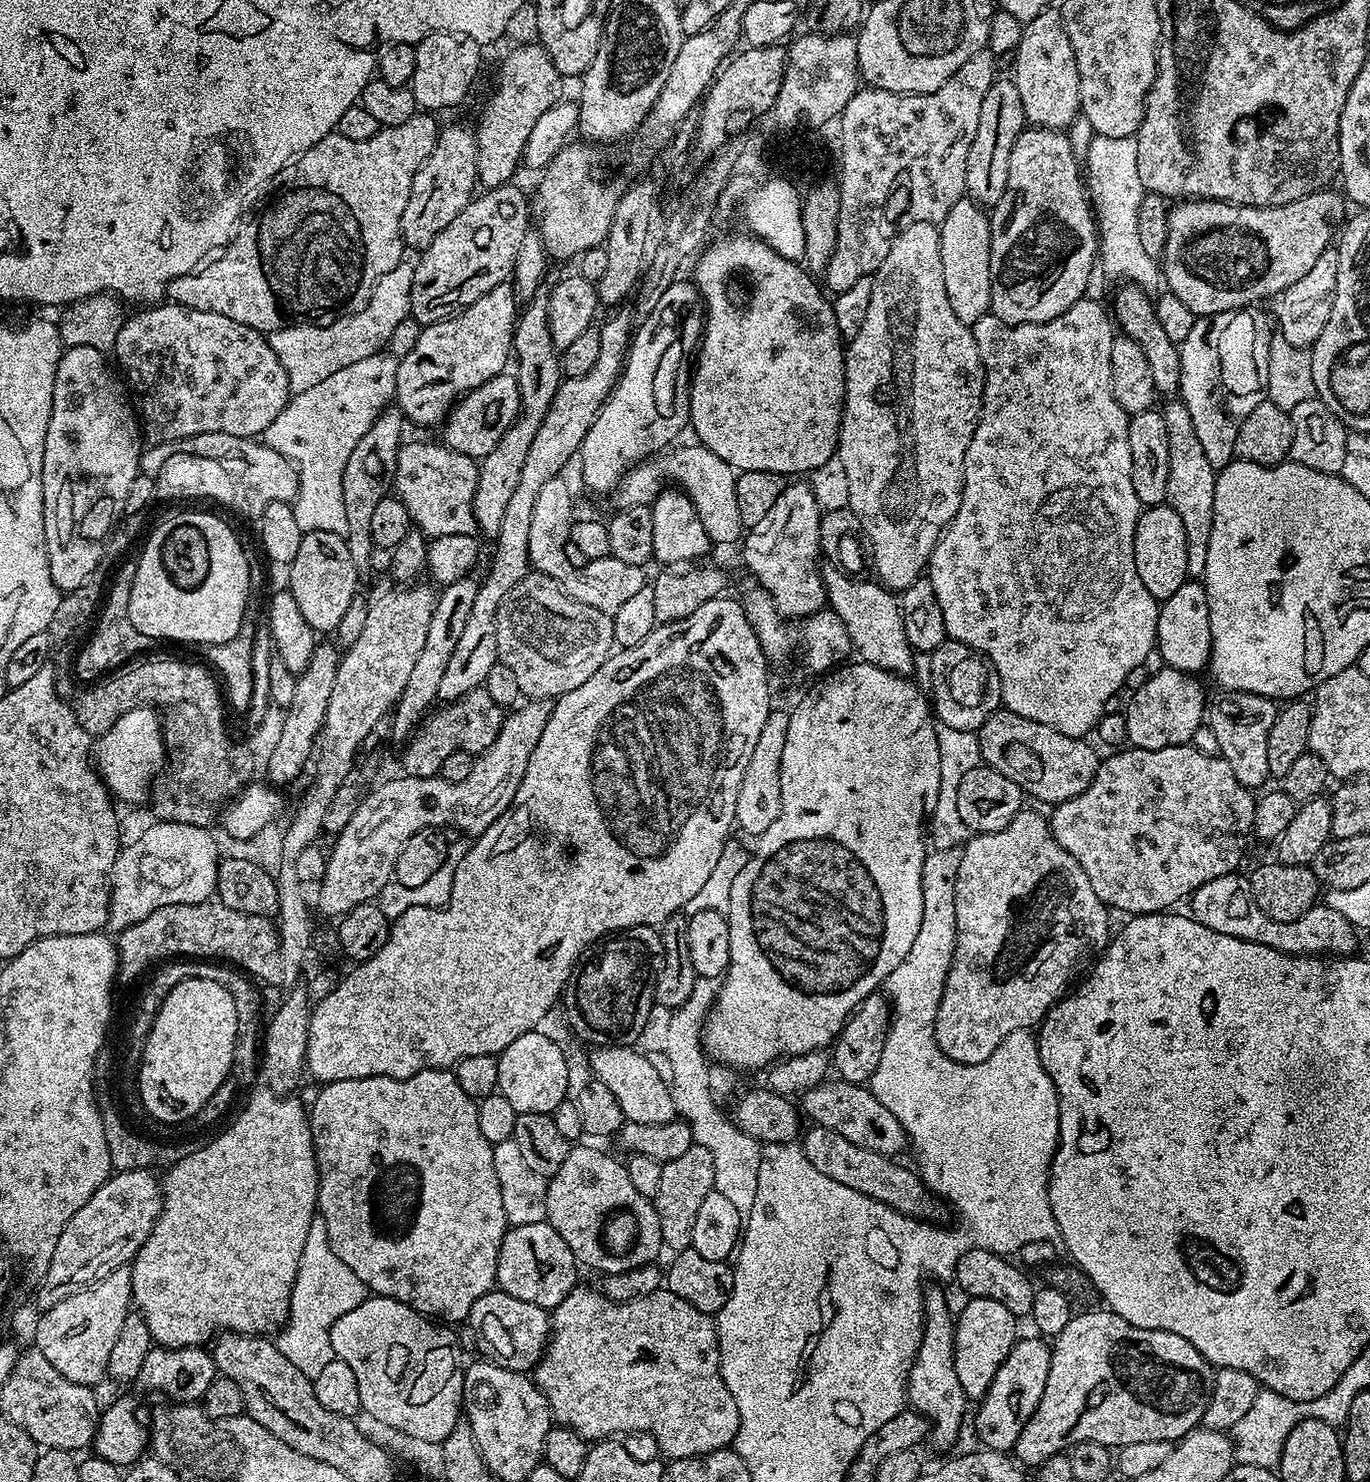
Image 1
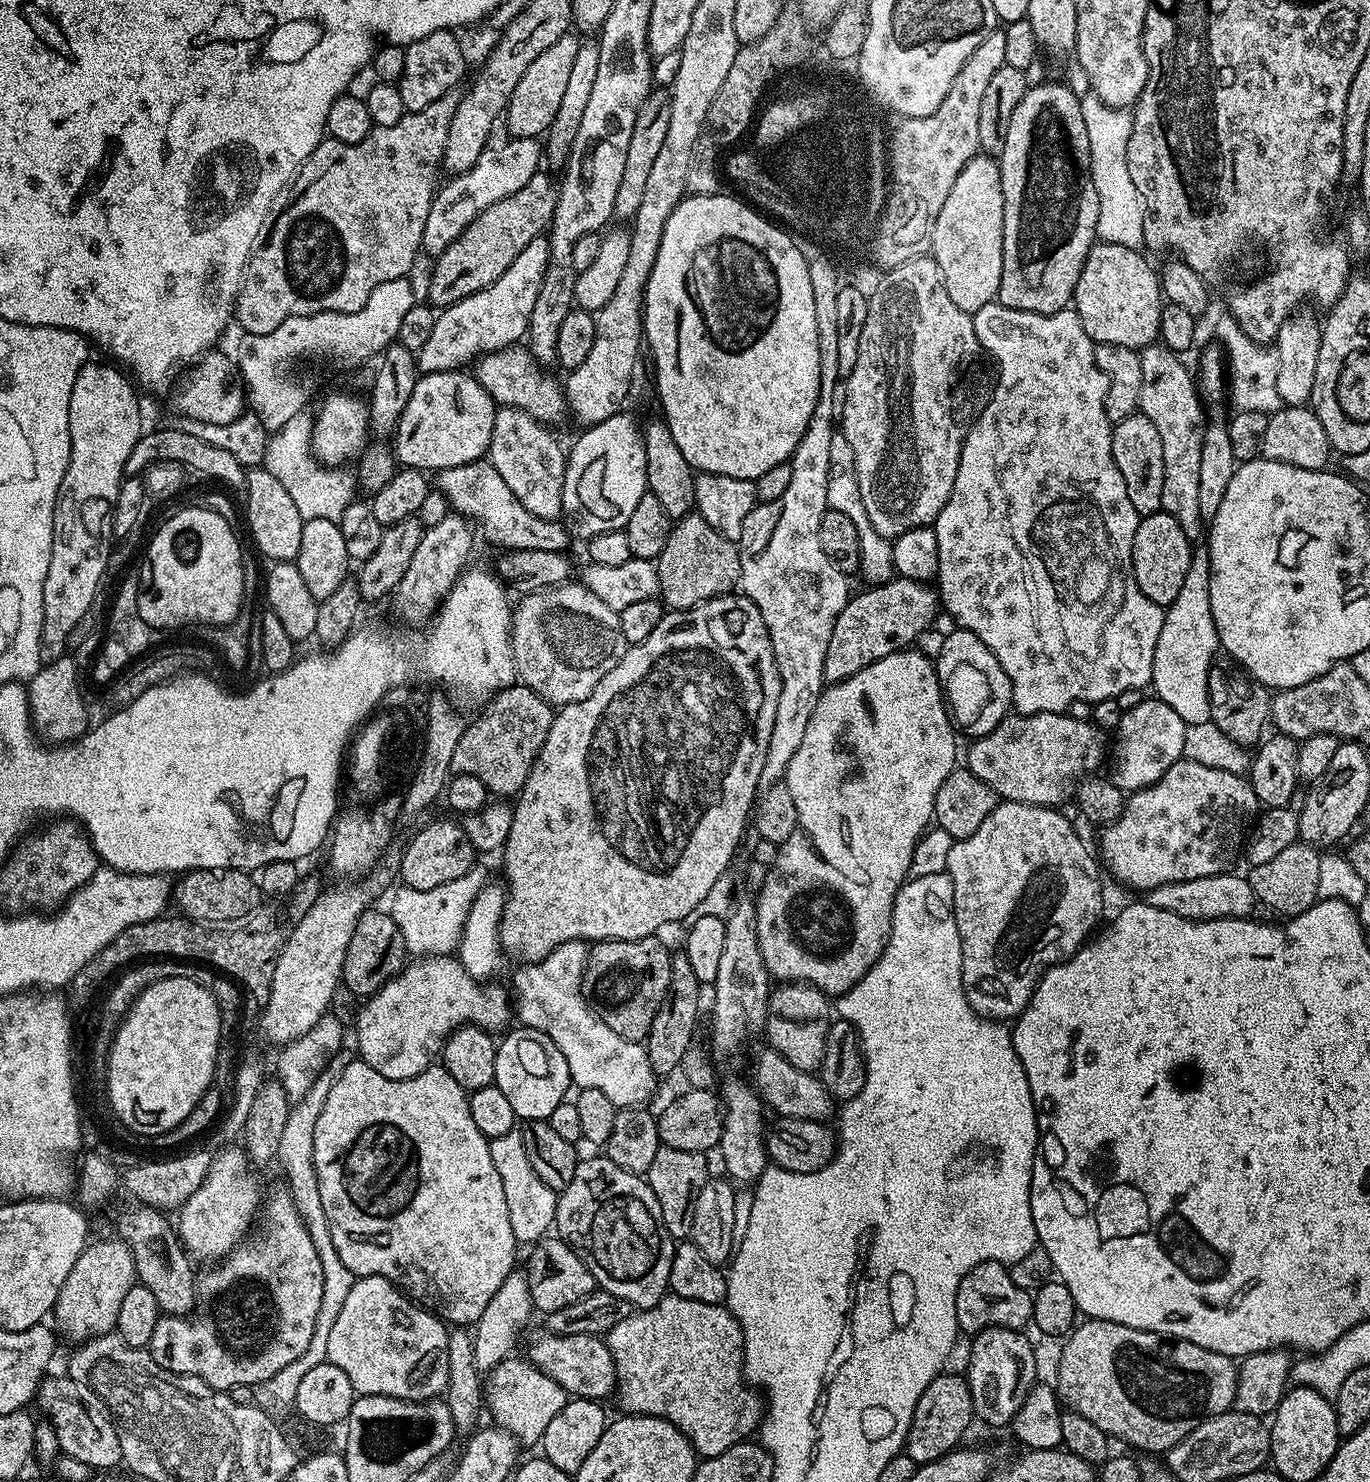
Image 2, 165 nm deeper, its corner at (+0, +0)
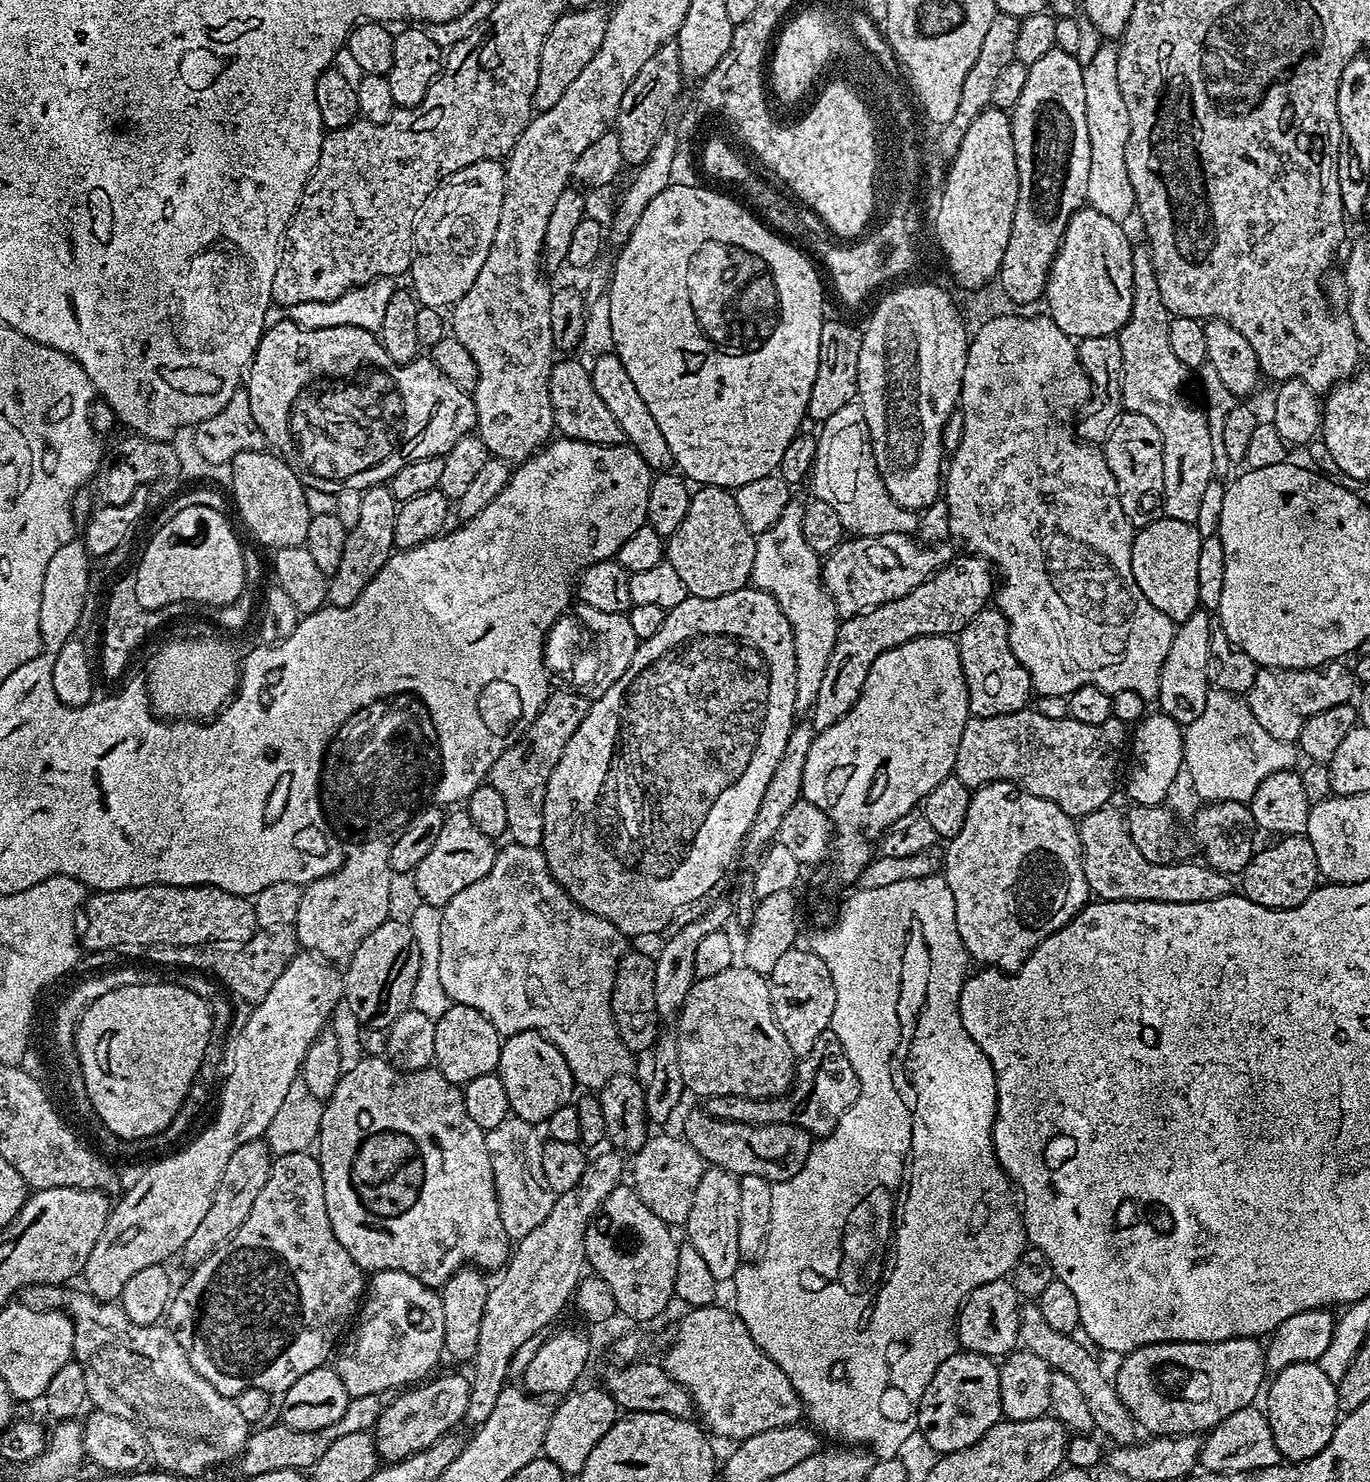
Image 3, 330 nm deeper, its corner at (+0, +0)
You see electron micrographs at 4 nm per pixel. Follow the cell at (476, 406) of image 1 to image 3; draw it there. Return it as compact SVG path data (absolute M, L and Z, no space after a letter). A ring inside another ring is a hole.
M281 318L277 324L269 323L265 327L262 338L252 355L252 363L246 369L246 389L250 398L251 413L258 422L267 443L278 455L288 463L290 470L299 476L300 483L305 489L313 492L341 492L342 490L363 490L373 488L376 484L384 484L392 479L392 475L402 466L414 462L418 458L431 456L445 456L464 436L469 435L476 427L476 401L465 389L450 382L442 370L431 358L417 358L408 364L398 364L393 367L392 359L380 350L379 343L368 344L370 334L354 326L330 326L329 328L299 328L297 324L287 318Z

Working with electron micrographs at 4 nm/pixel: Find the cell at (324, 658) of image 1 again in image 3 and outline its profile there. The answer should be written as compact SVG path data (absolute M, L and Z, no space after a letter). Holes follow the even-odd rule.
M376 484L373 488L362 491L362 506L358 523L348 529L346 546L342 546L342 562L338 562L338 570L328 581L327 603L334 608L345 608L358 602L358 594L370 586L370 582L386 566L386 562L394 554L394 522L398 502L394 494L384 484Z

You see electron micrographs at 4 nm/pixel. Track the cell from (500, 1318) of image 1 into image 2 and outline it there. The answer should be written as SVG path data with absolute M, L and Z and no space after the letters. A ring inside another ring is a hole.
M545 1331L544 1336L536 1336L528 1344L526 1359L542 1374L554 1378L558 1386L568 1393L569 1397L581 1400L603 1401L603 1396L611 1397L616 1390L616 1367L607 1343L599 1336L570 1334L555 1336Z

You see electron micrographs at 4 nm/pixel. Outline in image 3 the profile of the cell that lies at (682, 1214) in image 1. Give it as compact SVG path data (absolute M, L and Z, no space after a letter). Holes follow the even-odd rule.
M649 1135L647 1142L631 1157L630 1184L636 1189L638 1198L642 1198L642 1202L646 1202L664 1224L684 1226L688 1223L690 1206L694 1206L694 1190L698 1190L698 1182L702 1182L706 1162L694 1146L676 1136Z

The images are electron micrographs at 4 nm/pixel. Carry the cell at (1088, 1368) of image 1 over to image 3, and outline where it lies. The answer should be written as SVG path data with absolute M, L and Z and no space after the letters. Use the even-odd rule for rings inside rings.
M1239 1336L1238 1338L1230 1338L1229 1340L1215 1340L1209 1344L1203 1344L1202 1342L1186 1342L1185 1340L1164 1340L1160 1344L1147 1344L1141 1348L1135 1348L1135 1350L1127 1353L1127 1355L1121 1359L1124 1361L1121 1362L1120 1369L1117 1370L1116 1376L1114 1372L1116 1393L1118 1394L1118 1398L1122 1398L1126 1410L1130 1410L1130 1414L1137 1425L1139 1425L1141 1429L1145 1428L1145 1430L1148 1431L1145 1433L1151 1434L1152 1436L1190 1436L1193 1434L1204 1434L1218 1422L1230 1418L1230 1414L1234 1414L1234 1410L1251 1408L1257 1403L1256 1395L1258 1395L1259 1392L1261 1395L1262 1389L1266 1384L1264 1350L1265 1345L1261 1343L1259 1339L1251 1336Z

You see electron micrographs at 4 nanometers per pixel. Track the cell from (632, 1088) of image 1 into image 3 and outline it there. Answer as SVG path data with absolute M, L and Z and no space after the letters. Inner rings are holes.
M511 842L505 844L505 848L501 847L499 851L497 851L496 857L494 858L494 866L490 866L490 874L486 874L486 878L478 878L478 882L474 882L474 886L466 886L466 890L461 890L458 894L454 894L454 898L450 898L450 902L445 904L442 909L442 943L441 955L438 957L438 982L442 982L442 986L446 989L446 994L451 1003L461 1004L462 1006L474 1006L474 1010L486 1014L486 1018L490 1018L490 1022L494 1022L494 1030L498 1030L501 1037L507 1038L514 1034L518 1034L519 1032L538 1032L541 1036L545 1036L562 1054L562 1058L566 1058L566 1066L570 1066L570 1074L572 1075L573 1081L575 1081L579 1087L581 1084L581 1086L584 1087L584 1090L599 1090L599 1088L606 1082L610 1082L610 1078L614 1078L623 1072L632 1072L634 1068L634 1066L632 1066L634 1054L624 1045L615 1024L612 1022L612 987L616 981L616 967L619 966L620 960L624 957L625 952L629 951L629 941L615 928L614 925L610 922L606 922L606 918L602 918L593 912L587 912L585 908L578 906L573 902L570 898L570 894L566 890L562 890L560 883L558 883L558 881L556 881L548 872L548 863L544 857L543 847L531 848L530 846L518 846Z

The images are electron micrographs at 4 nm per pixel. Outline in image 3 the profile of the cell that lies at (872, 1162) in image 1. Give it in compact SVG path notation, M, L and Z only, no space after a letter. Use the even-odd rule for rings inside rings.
M707 1111L692 1112L684 1124L683 1139L688 1141L694 1150L713 1168L721 1168L739 1178L742 1176L757 1176L773 1182L794 1178L806 1166L806 1158L810 1158L813 1136L802 1130L796 1124L735 1124L733 1120L716 1120Z

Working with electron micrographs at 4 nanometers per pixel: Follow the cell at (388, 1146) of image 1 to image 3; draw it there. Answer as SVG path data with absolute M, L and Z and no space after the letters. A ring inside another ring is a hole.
M365 1055L361 1059L349 1072L348 1069L341 1071L340 1081L336 1083L332 1095L327 1097L324 1104L318 1137L318 1159L322 1170L322 1186L326 1194L326 1214L330 1214L330 1226L334 1226L334 1238L342 1242L346 1254L350 1254L350 1258L354 1258L356 1265L364 1269L365 1273L398 1270L418 1278L418 1282L422 1282L426 1287L437 1290L443 1288L444 1283L455 1272L467 1266L488 1274L503 1269L510 1255L510 1238L502 1226L502 1216L498 1210L494 1170L490 1170L490 1154L484 1141L485 1129L480 1128L478 1122L473 1122L470 1114L466 1114L461 1085L442 1078L442 1074L434 1066L417 1072L402 1072L392 1067L384 1056Z

